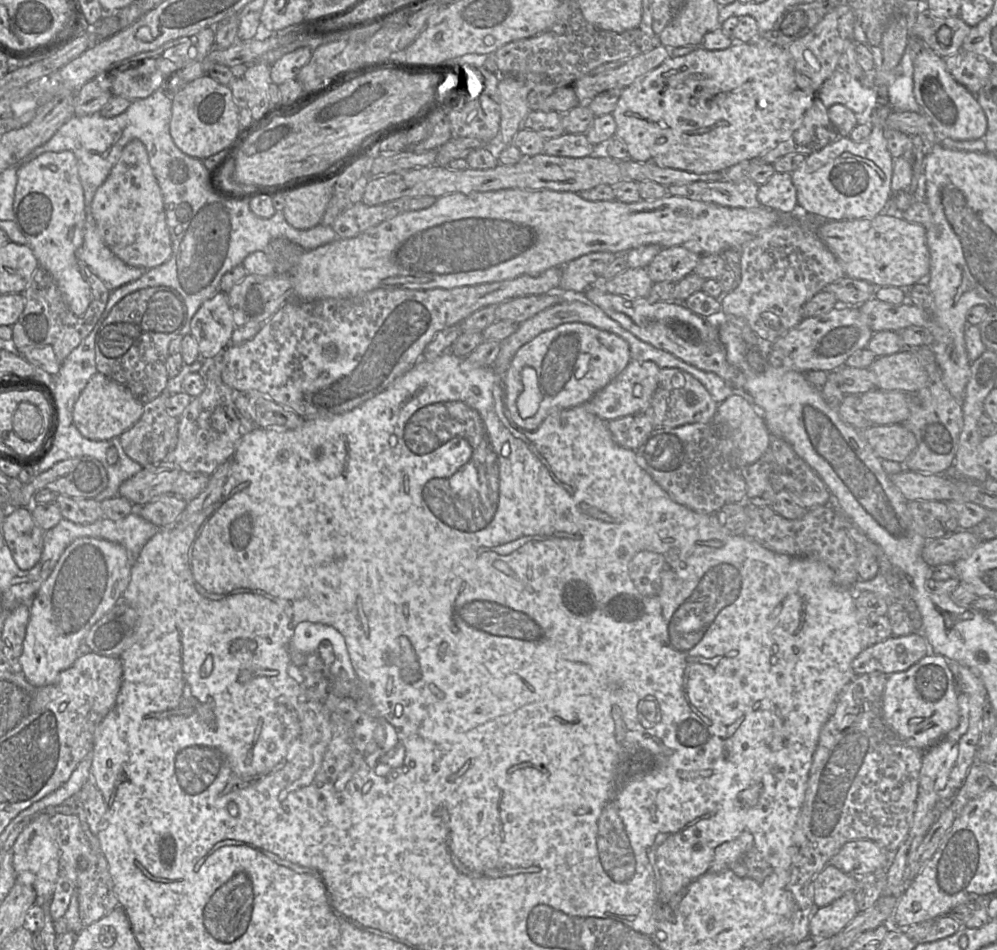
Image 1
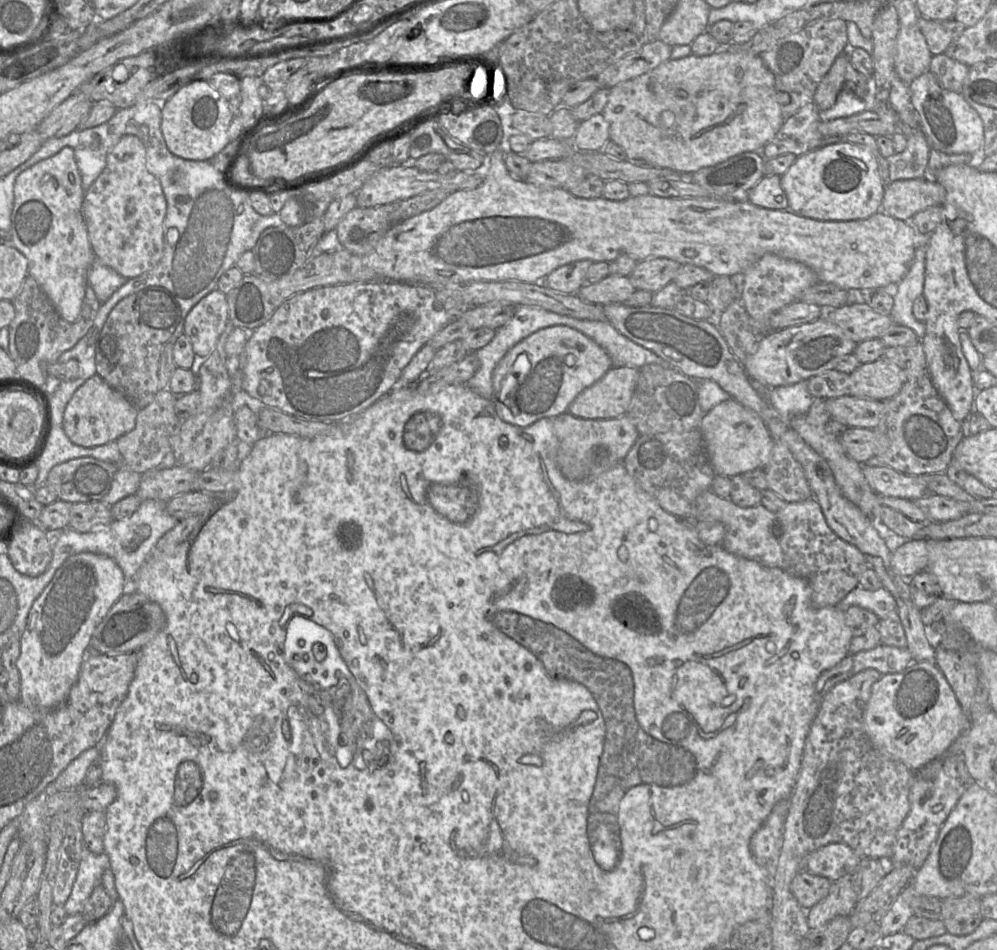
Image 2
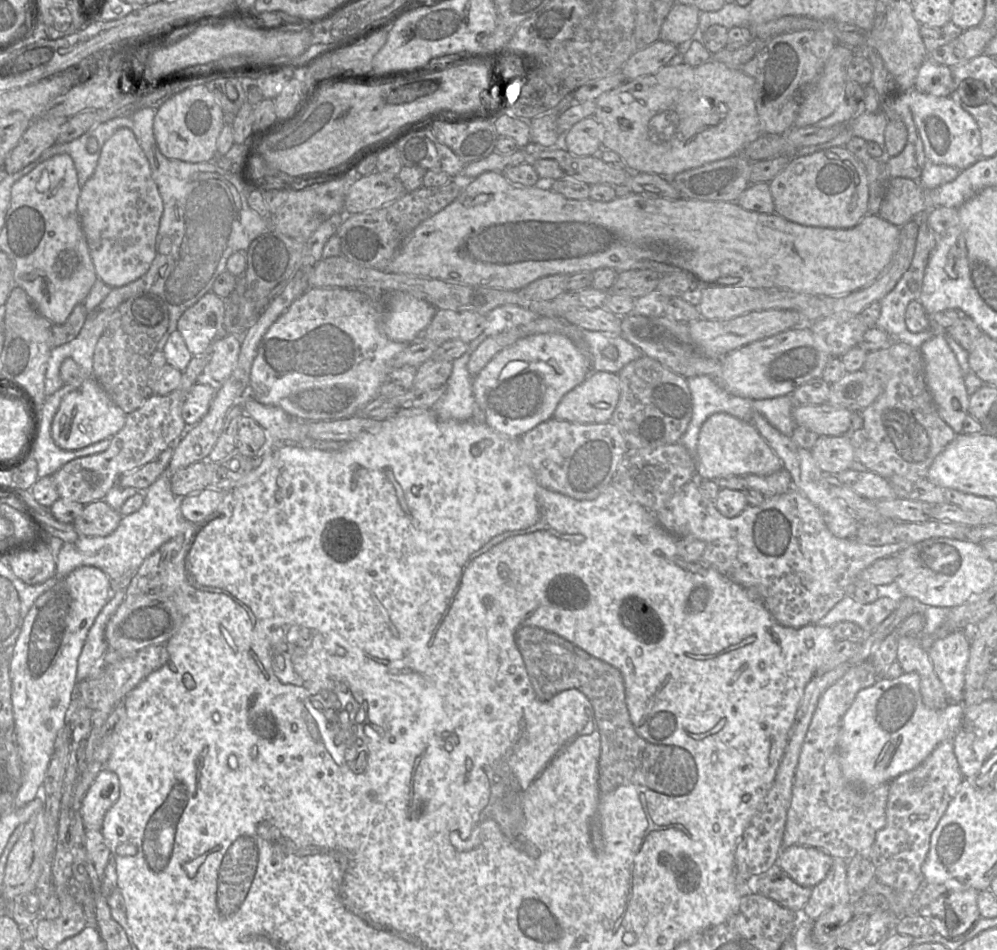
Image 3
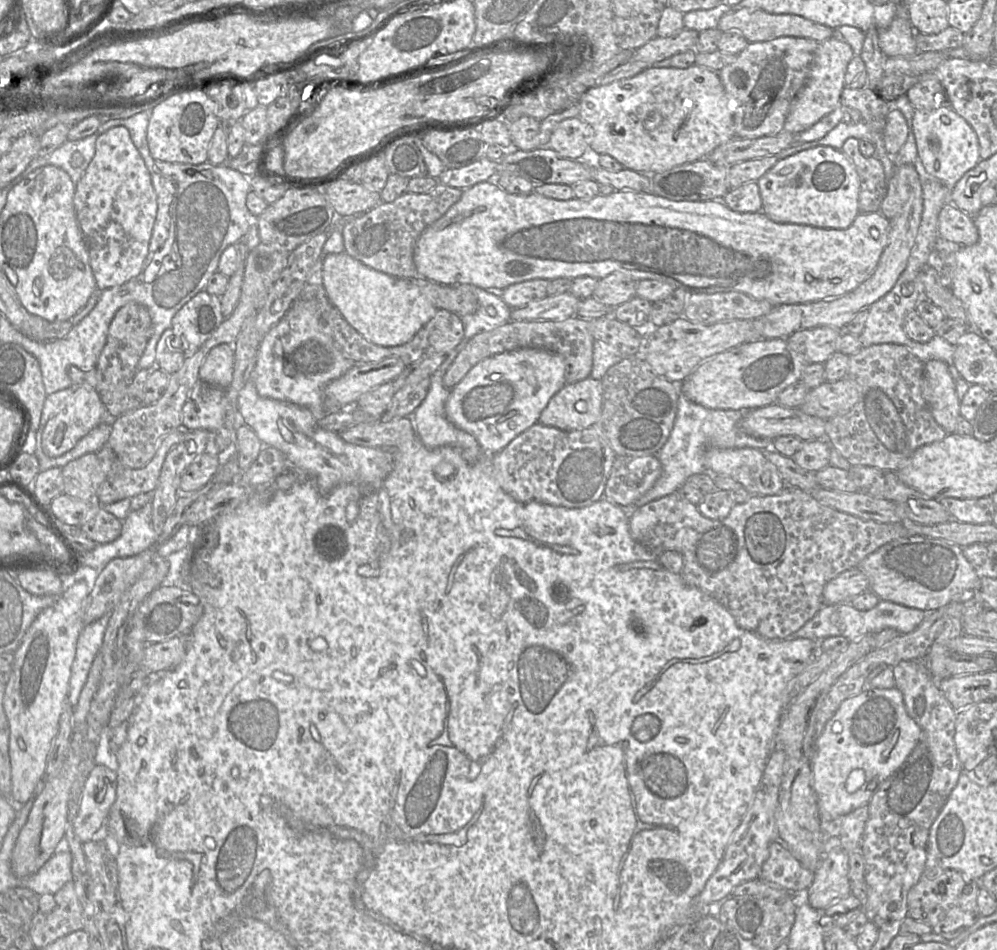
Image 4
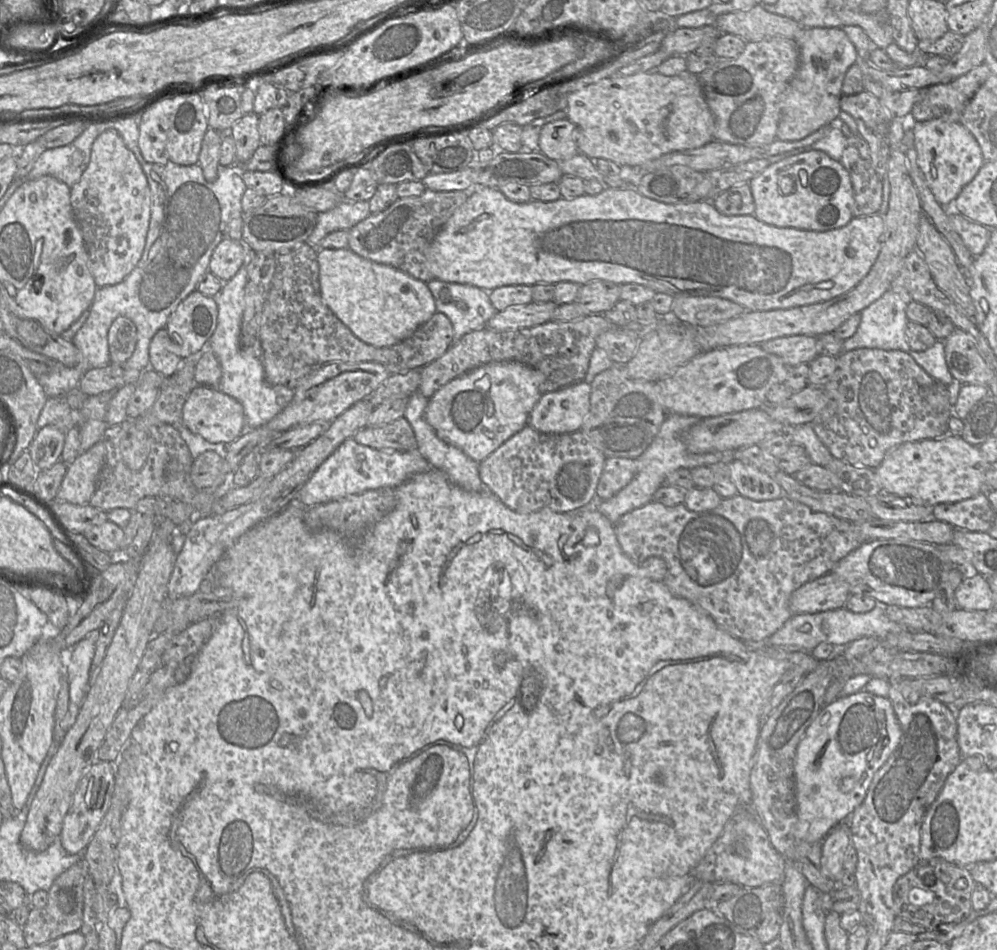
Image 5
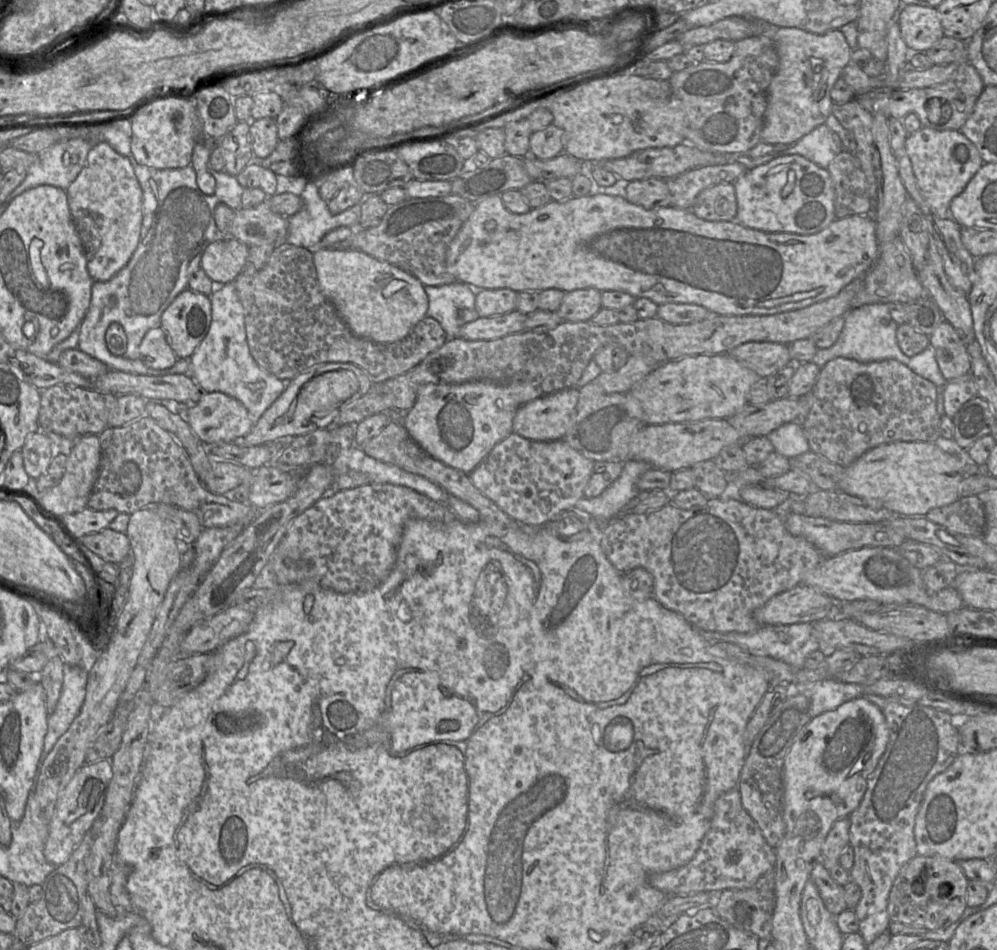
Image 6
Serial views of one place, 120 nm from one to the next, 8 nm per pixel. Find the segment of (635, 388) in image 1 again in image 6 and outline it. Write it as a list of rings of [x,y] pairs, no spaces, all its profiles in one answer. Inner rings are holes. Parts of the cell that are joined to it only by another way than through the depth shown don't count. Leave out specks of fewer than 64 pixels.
[[[571,387],[519,406],[513,418],[513,433],[532,441],[562,439],[572,426],[578,398],[579,388]]]

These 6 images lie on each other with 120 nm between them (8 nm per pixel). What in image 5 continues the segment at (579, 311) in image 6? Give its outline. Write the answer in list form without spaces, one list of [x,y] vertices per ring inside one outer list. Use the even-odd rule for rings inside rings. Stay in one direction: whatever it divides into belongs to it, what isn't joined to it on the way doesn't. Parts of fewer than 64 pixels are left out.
[[[597,280],[582,285],[578,291],[576,302],[588,310],[588,314],[603,314],[620,300],[619,284]]]

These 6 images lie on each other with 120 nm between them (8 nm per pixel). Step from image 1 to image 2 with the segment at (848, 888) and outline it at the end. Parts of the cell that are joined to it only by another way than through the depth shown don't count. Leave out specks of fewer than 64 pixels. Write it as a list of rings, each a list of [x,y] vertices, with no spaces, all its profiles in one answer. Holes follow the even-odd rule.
[[[800,871],[792,880],[790,890],[807,912],[828,895],[831,884],[832,882],[825,877]]]

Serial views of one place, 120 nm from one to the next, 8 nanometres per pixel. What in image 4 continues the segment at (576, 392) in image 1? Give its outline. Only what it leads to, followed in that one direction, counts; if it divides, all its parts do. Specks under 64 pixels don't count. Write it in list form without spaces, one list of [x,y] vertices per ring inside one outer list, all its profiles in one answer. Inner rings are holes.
[[[522,348],[490,356],[472,367],[451,389],[445,403],[446,416],[455,426],[473,435],[484,453],[495,454],[538,422],[551,397],[566,385],[564,374],[563,357],[541,348]]]

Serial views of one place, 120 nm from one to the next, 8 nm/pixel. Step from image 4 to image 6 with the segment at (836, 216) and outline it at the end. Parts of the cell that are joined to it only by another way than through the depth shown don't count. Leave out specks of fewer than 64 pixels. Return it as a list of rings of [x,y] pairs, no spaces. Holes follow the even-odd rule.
[[[782,155],[775,159],[773,159],[771,162],[757,166],[753,169],[747,170],[744,174],[742,174],[740,177],[738,177],[734,182],[735,192],[736,192],[736,198],[737,198],[737,214],[735,220],[739,222],[741,225],[751,228],[760,230],[767,233],[793,233],[793,234],[799,234],[799,235],[812,235],[815,233],[820,232],[821,230],[828,227],[834,220],[836,220],[835,216],[835,207],[834,207],[834,200],[835,200],[835,190],[832,184],[832,180],[830,177],[830,174],[827,169],[821,168],[815,163],[811,162],[810,160],[806,159],[803,156],[800,155]],[[789,182],[793,182],[793,190],[786,196],[782,196],[782,189],[786,186],[786,184]]]

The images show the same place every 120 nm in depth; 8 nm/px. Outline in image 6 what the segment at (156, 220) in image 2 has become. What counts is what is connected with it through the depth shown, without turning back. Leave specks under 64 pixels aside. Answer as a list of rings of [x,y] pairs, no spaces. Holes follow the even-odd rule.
[[[107,142],[93,147],[86,165],[65,190],[69,209],[82,241],[88,273],[93,281],[108,281],[131,259],[143,220],[143,191],[129,159]]]

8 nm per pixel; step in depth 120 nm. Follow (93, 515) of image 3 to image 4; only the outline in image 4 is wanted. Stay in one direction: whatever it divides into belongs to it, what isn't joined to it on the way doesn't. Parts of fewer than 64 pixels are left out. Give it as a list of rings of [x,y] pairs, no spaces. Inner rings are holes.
[[[97,504],[96,514],[80,528],[96,544],[106,544],[119,537],[122,521],[105,511],[101,504]]]

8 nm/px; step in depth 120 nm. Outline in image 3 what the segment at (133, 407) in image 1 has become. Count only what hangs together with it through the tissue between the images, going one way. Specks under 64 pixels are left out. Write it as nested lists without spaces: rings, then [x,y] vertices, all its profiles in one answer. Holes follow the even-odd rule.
[[[86,377],[75,390],[63,398],[52,421],[51,435],[59,448],[79,450],[113,437],[123,428],[126,415],[94,377]]]

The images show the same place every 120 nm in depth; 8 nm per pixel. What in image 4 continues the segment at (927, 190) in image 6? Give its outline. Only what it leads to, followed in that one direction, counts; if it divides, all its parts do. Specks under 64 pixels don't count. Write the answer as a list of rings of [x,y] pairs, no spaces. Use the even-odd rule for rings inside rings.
[[[949,104],[931,111],[915,110],[913,130],[918,157],[926,171],[941,180],[950,190],[981,160],[976,132]]]

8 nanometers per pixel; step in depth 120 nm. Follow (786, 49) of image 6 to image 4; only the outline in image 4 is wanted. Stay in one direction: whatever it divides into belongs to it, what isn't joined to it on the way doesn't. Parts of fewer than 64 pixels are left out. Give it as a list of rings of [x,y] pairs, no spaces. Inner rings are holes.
[[[833,35],[819,43],[806,82],[790,106],[784,131],[799,134],[841,106],[841,95],[845,88],[845,73],[853,57],[852,47],[839,36]]]

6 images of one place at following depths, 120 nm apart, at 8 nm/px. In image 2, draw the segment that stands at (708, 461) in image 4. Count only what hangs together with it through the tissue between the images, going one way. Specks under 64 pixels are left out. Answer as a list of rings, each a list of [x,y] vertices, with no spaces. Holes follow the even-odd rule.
[[[734,398],[725,400],[704,414],[700,424],[704,447],[716,476],[734,477],[763,468],[773,439],[761,417]]]

